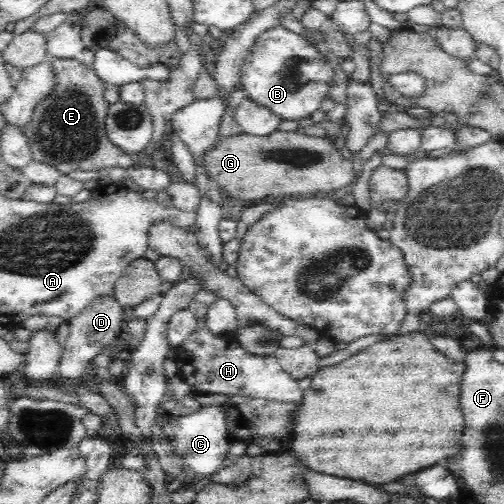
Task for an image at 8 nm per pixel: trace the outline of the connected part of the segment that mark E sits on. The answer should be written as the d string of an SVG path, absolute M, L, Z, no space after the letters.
M55 59L50 63L56 81L51 93L34 105L23 128L32 158L55 166L63 175L74 169L129 168L135 157L114 145L106 132L106 116L111 104L106 101L104 81L92 66L78 60Z

